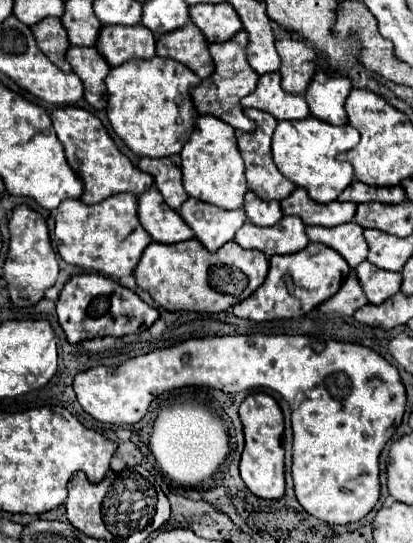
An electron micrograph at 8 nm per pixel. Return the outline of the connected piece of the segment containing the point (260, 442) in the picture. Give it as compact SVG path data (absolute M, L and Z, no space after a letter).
M254 392L246 396L240 406L240 420L244 424L246 446L240 460L240 476L248 490L266 500L276 500L284 496L284 448L282 448L282 432L284 418L276 400L264 392Z

